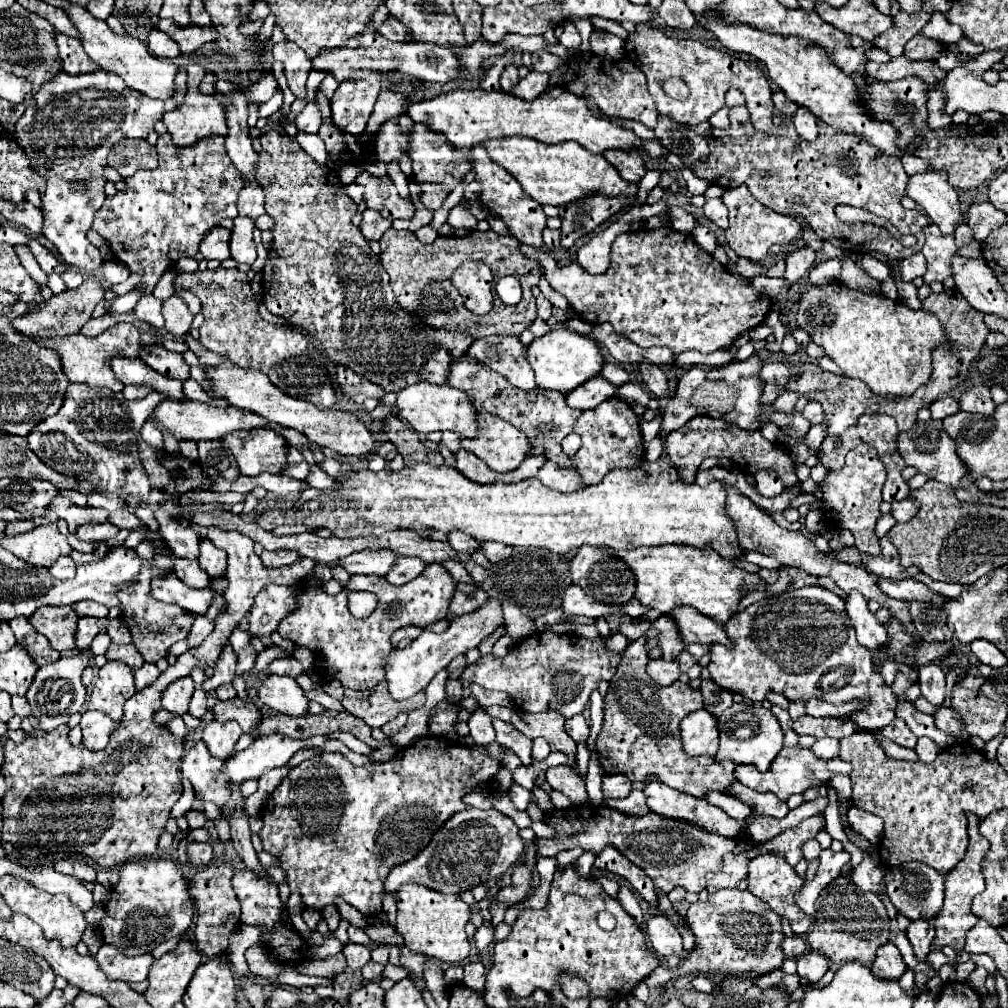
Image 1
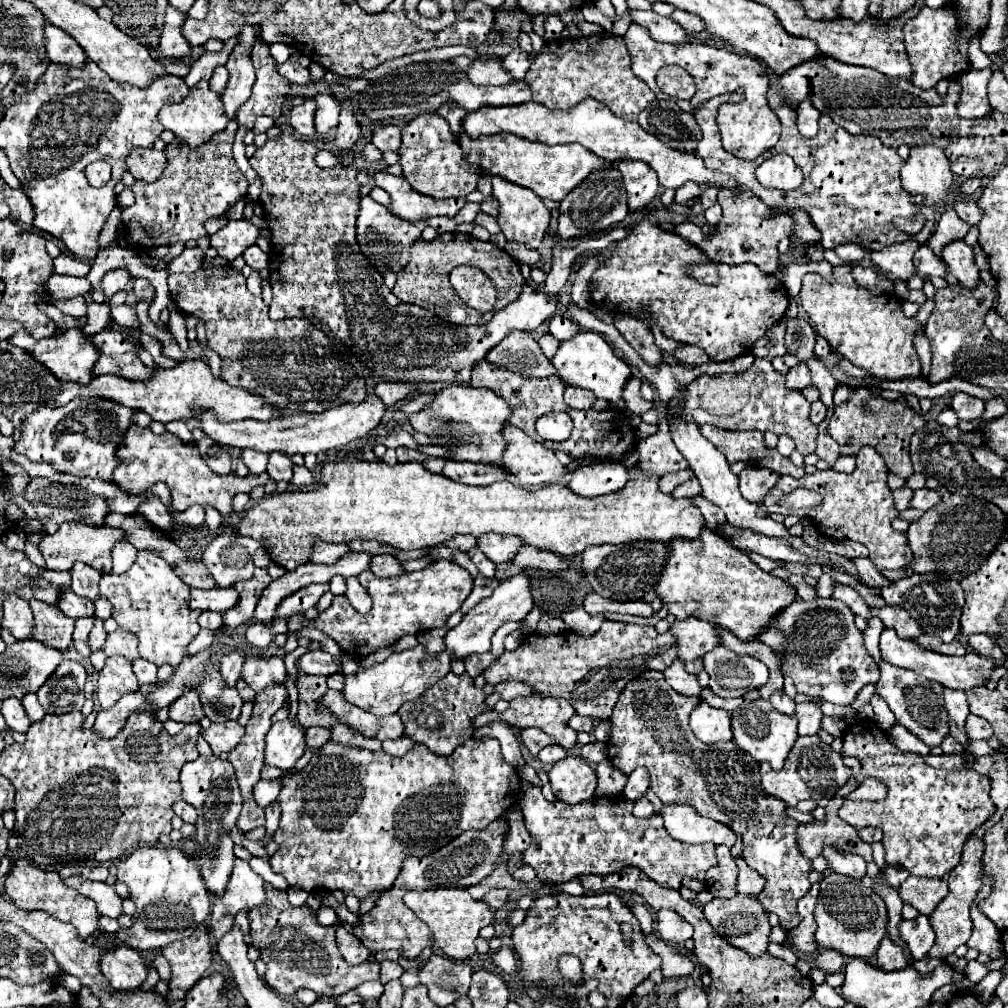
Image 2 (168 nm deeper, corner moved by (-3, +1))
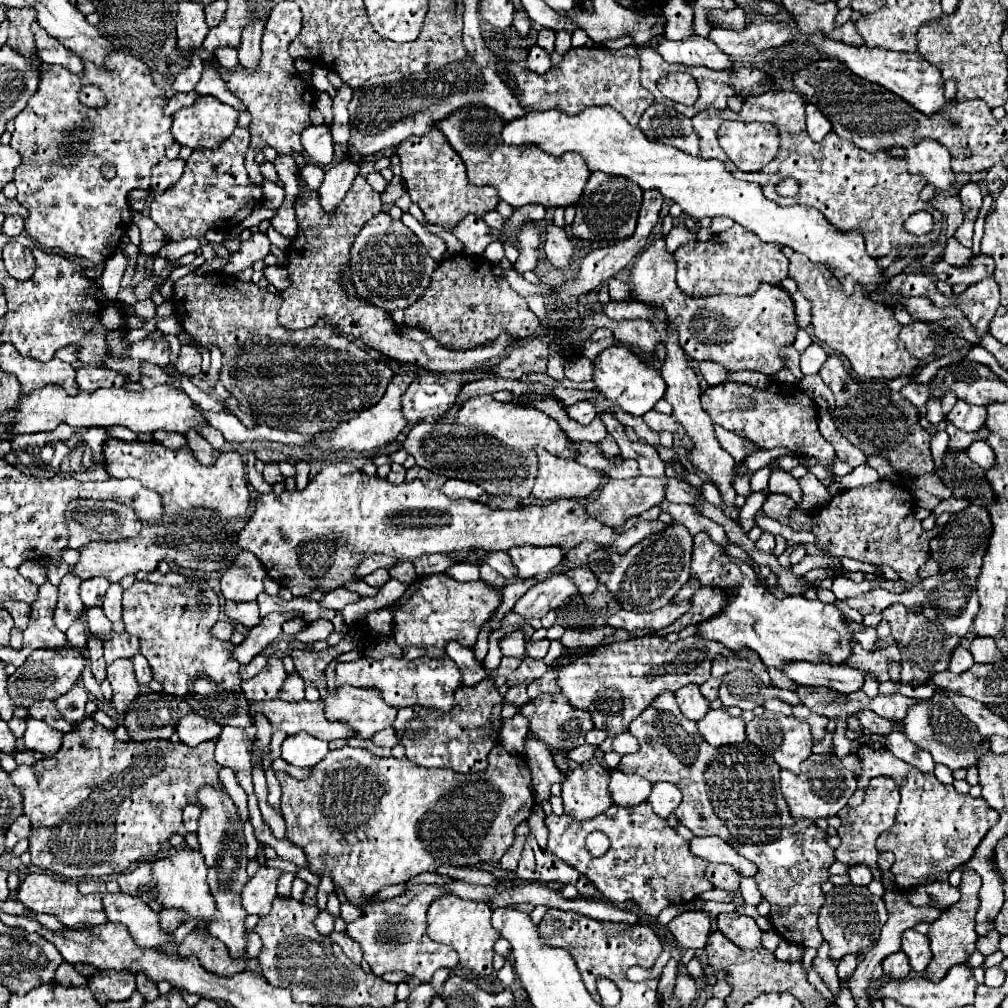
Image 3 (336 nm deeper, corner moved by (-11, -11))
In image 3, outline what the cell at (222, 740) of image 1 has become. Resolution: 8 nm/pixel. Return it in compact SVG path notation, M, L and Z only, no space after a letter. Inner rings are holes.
M254 725L248 729L224 727L216 743L216 761L220 765L234 769L240 787L248 795L248 801L256 799L254 787L252 787L252 765L250 765L250 751L252 751L254 737L256 737Z

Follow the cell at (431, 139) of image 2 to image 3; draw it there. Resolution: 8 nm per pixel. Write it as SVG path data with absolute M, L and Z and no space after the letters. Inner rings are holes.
M430 129L424 137L408 137L396 149L402 167L402 179L410 199L422 209L424 221L432 225L440 225L446 231L454 231L454 227L466 217L476 215L484 217L484 213L494 211L498 207L498 193L492 187L476 187L468 181L462 159L448 145L446 137L438 133L438 129Z

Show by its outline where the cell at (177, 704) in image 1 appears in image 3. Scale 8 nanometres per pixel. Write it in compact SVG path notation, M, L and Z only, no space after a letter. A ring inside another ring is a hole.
M188 713L184 715L178 725L176 725L176 733L180 735L180 741L188 747L196 747L204 741L214 741L220 737L222 727L216 721L204 719L196 713Z

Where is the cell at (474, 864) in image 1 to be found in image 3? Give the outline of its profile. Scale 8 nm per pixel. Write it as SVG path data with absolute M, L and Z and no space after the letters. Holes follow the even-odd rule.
M420 883L394 899L364 899L364 905L358 907L362 911L362 917L350 921L346 925L346 933L352 939L358 939L364 951L364 959L368 961L374 975L384 975L386 971L404 971L406 975L418 977L422 983L430 983L434 971L442 967L454 969L458 965L458 953L452 947L432 941L426 933L426 911L430 903L440 895L444 895L440 885Z

